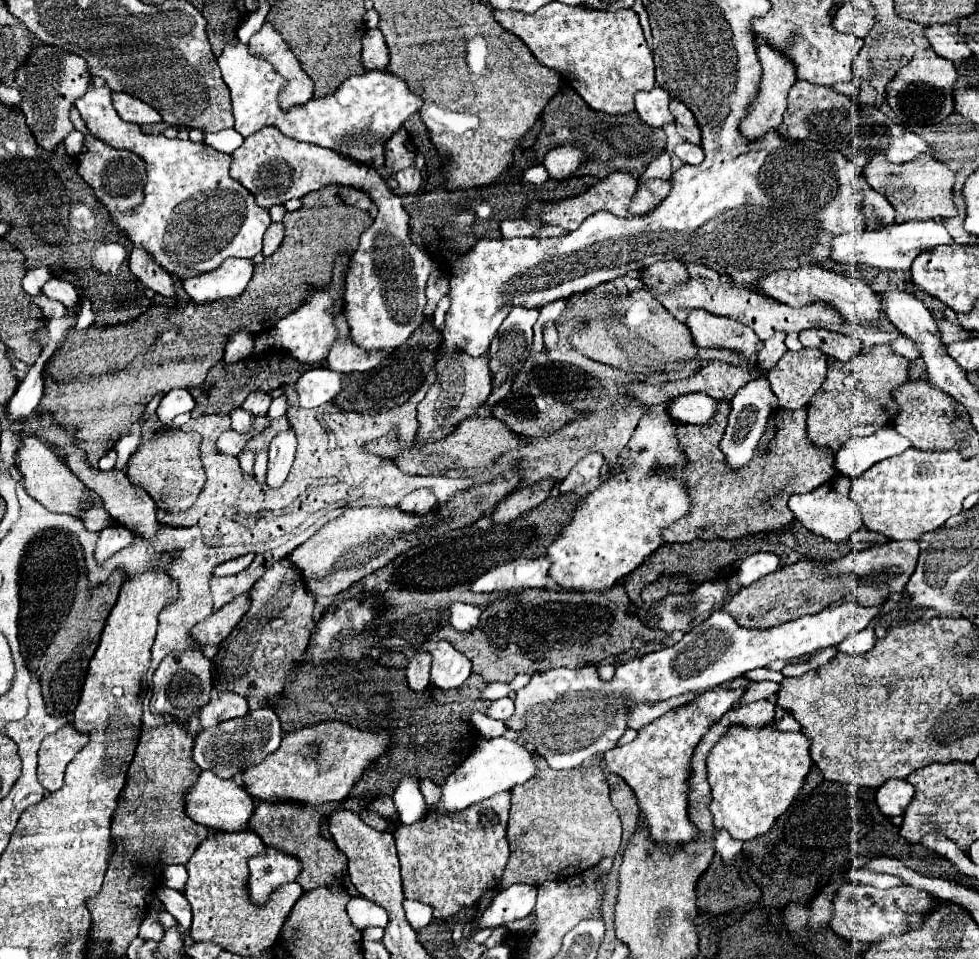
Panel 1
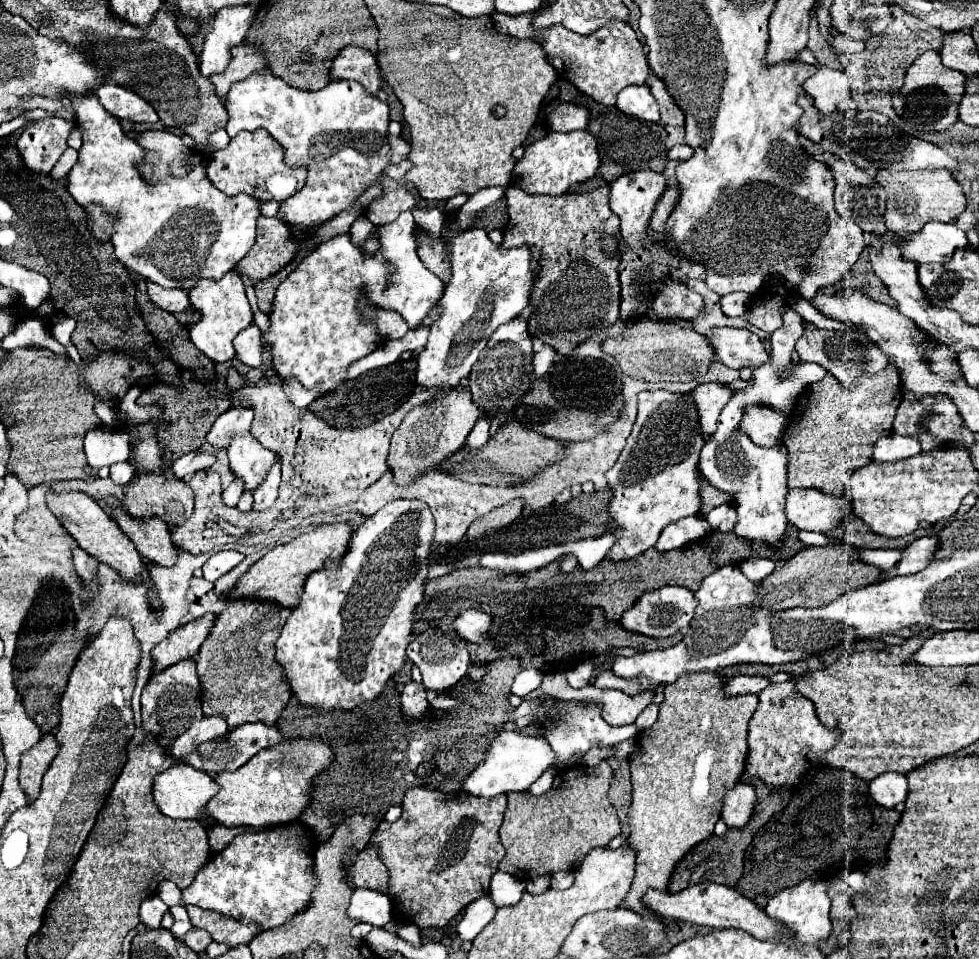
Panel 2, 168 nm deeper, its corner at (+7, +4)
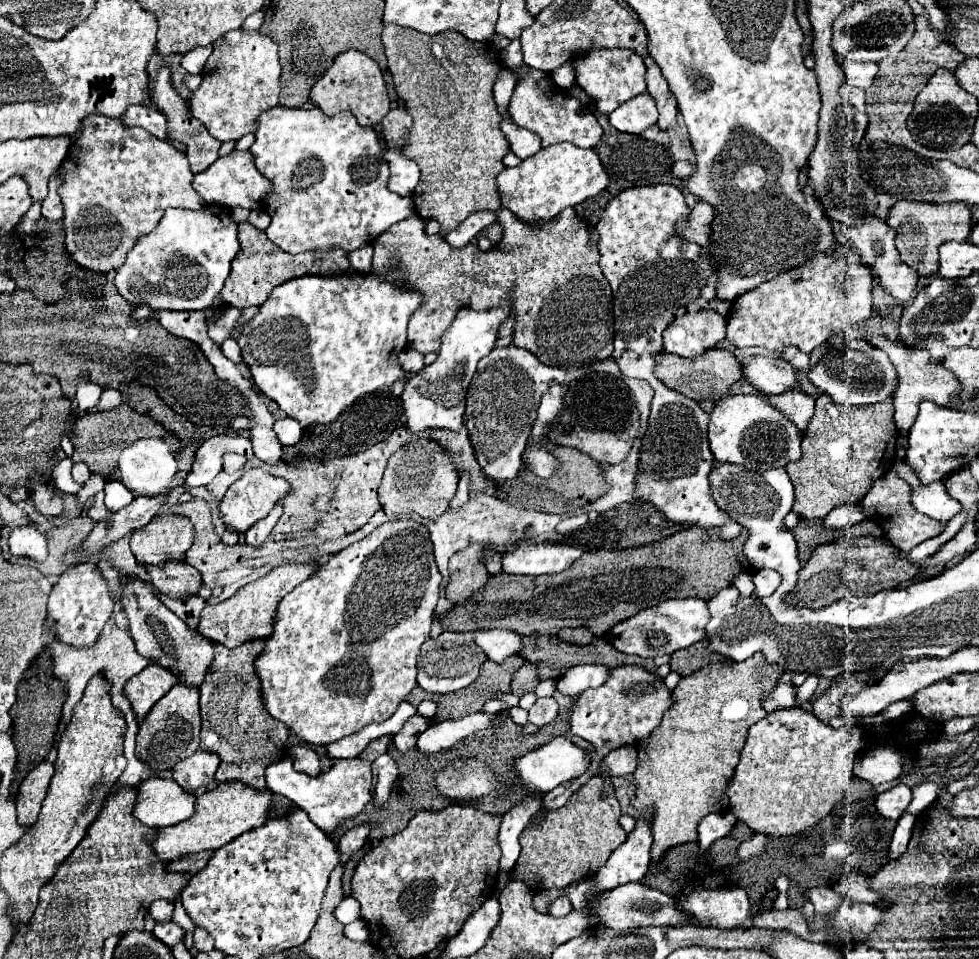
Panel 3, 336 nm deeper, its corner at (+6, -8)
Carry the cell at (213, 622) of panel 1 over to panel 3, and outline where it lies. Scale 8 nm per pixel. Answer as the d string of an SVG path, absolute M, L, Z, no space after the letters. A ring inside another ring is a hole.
M151 663L133 679L129 679L125 693L137 713L137 721L141 721L149 713L149 709L179 681L179 675L175 675L167 667L159 667L157 663Z

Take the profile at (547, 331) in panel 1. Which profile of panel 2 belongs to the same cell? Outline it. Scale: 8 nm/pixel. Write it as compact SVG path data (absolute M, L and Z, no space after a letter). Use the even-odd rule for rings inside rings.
M548 345L540 347L540 351L534 355L534 375L538 379L550 371L550 367L554 365L554 355L556 355L556 351L552 351L552 347L548 347Z

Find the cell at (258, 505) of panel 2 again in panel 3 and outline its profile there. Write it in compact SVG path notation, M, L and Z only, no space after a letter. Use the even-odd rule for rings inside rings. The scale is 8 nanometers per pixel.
M275 503L273 511L269 511L269 515L267 515L265 519L261 519L257 525L253 525L253 527L245 533L245 543L247 543L247 545L261 545L261 543L267 539L267 535L271 533L271 529L275 527L275 523L279 521L281 513L283 513L281 503Z

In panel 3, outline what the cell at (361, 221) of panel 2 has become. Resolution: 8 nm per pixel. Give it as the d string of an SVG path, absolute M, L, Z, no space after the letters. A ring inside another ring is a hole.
M367 243L365 247L359 247L357 251L351 251L347 255L349 263L353 269L361 271L361 273L371 273L371 265L373 265L373 247Z

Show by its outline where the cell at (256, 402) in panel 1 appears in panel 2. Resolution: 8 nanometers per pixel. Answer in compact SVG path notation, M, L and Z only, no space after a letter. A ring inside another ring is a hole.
M232 407L226 413L222 413L214 425L210 427L206 441L208 445L212 445L214 449L224 449L230 445L230 441L236 435L242 435L246 431L250 431L254 419L254 411L252 409L242 409L242 407Z

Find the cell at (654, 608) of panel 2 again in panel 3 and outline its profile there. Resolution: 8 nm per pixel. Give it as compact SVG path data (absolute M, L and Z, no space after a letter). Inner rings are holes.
M669 599L659 603L657 607L649 607L639 611L637 615L615 625L605 639L617 647L621 653L631 653L639 657L659 657L671 655L673 651L685 649L705 637L705 625L709 621L707 603L701 599Z

